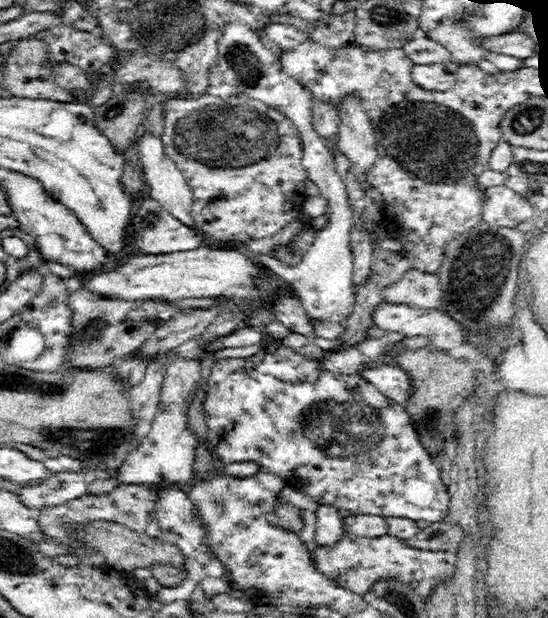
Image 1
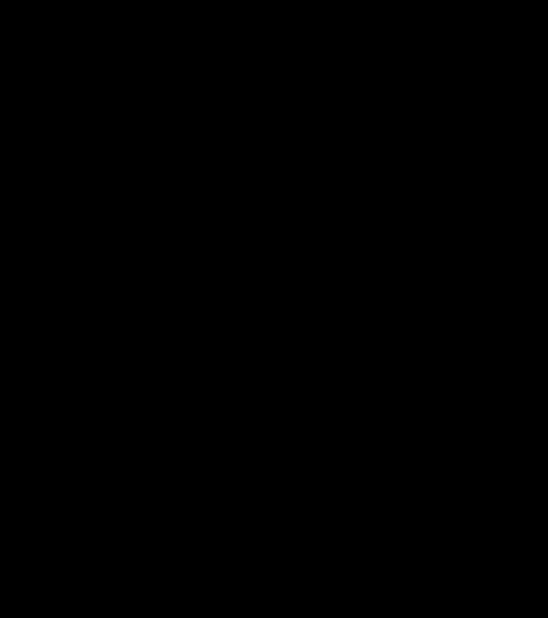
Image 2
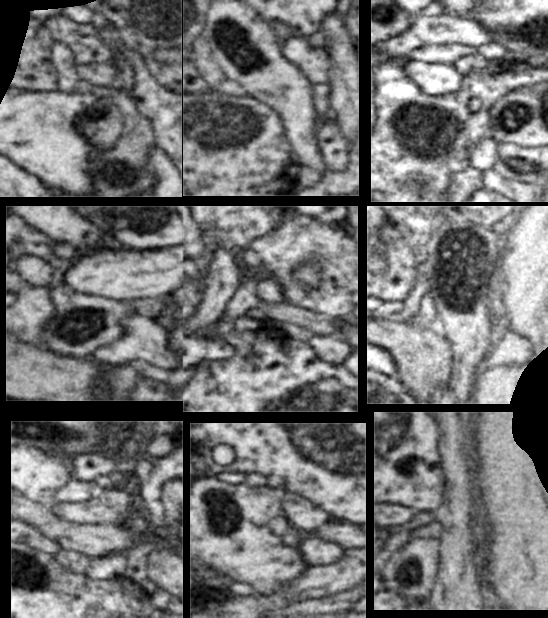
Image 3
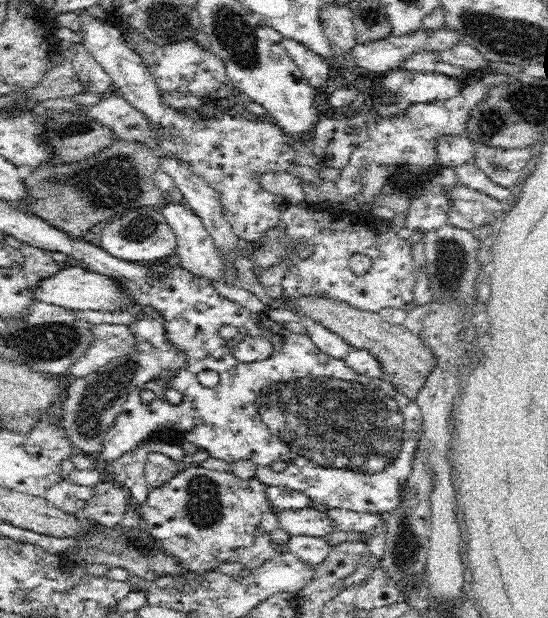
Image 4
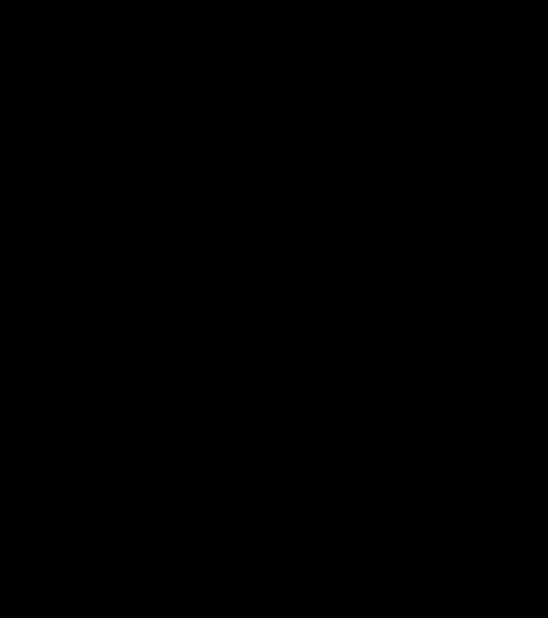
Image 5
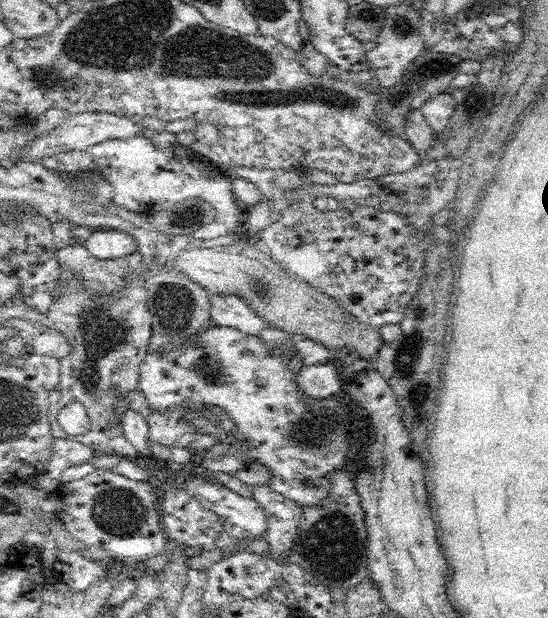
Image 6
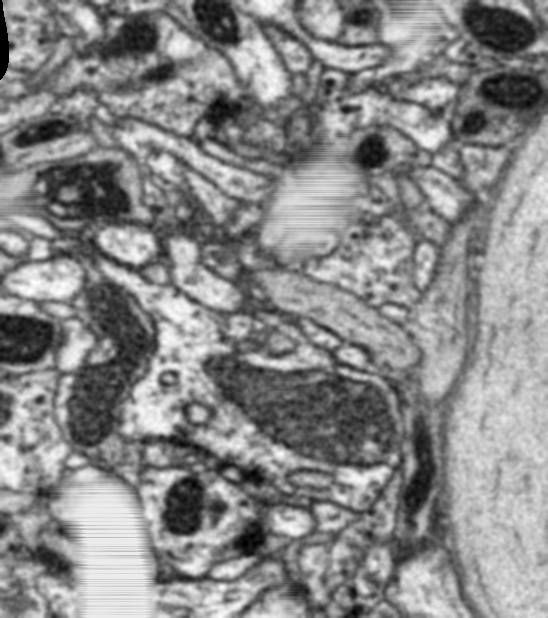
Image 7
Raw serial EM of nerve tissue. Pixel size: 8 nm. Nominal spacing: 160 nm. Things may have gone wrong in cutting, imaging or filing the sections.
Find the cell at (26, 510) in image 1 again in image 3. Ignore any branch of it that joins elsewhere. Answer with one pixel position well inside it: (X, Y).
(18, 531)

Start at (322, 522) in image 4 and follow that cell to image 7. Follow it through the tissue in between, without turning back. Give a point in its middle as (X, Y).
(285, 520)

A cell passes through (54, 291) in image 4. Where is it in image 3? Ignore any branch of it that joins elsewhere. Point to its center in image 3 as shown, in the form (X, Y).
(119, 275)

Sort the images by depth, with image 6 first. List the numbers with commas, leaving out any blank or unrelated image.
6, 7, 4, 3, 1

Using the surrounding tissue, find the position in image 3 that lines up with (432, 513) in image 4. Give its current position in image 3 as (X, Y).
(440, 504)

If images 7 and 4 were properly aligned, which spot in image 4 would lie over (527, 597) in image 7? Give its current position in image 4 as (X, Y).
(531, 593)

